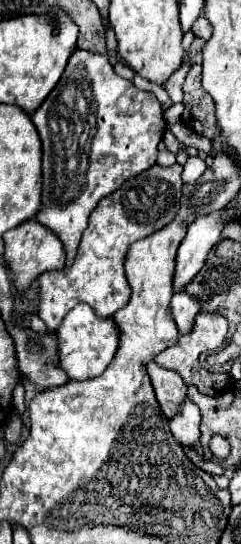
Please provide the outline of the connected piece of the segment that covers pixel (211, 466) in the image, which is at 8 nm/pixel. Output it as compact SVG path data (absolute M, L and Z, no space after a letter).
M188 449L190 453L188 453L188 457L192 457L192 463L196 463L200 469L204 469L206 473L212 473L212 475L220 475L220 465L218 463L208 463L208 461L204 461L202 457L198 457L196 453L194 453L194 449Z

